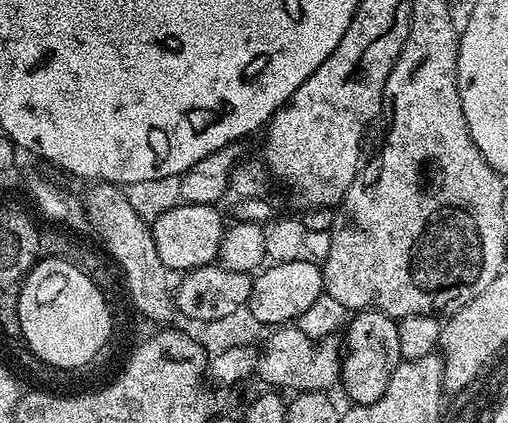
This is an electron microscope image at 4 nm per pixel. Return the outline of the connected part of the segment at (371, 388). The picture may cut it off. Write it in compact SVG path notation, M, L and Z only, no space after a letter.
M367 309L357 312L349 320L345 331L340 387L343 387L353 404L371 404L383 396L384 389L388 389L388 381L392 381L392 373L403 362L397 322L383 311Z

